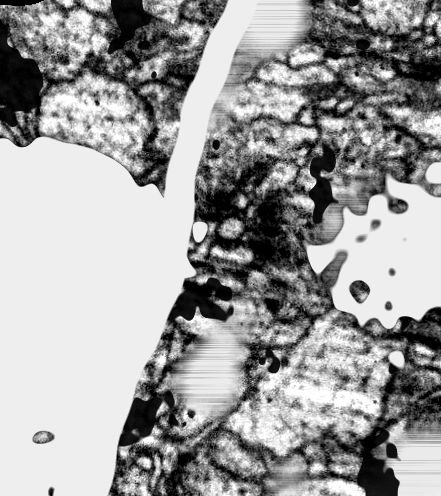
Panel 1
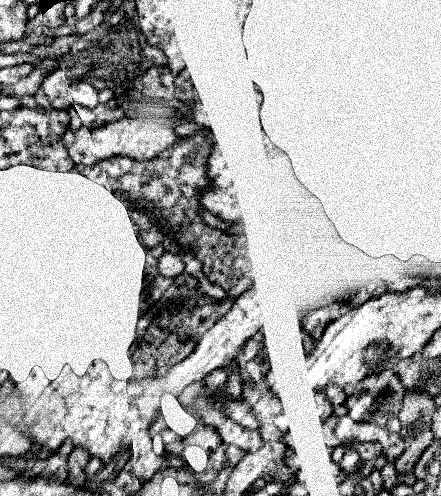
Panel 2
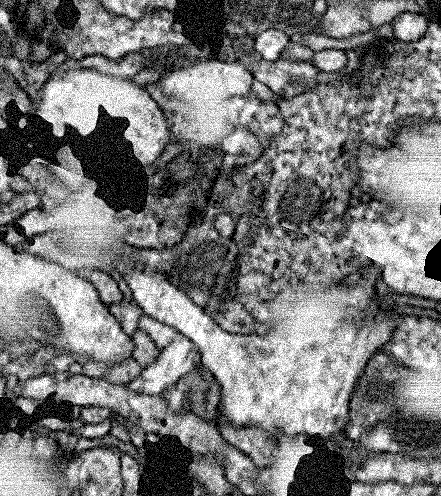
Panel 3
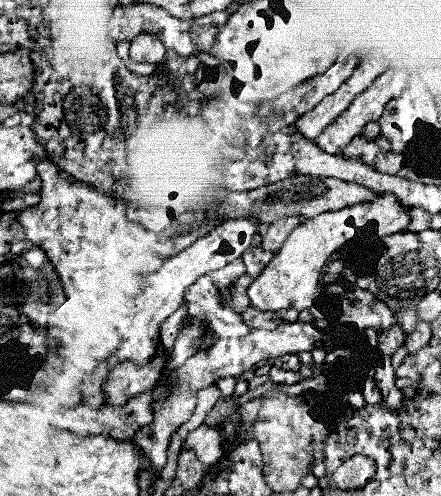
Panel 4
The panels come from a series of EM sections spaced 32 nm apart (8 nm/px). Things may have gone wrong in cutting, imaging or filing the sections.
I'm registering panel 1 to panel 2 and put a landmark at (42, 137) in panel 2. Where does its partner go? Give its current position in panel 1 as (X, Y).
(341, 131)

